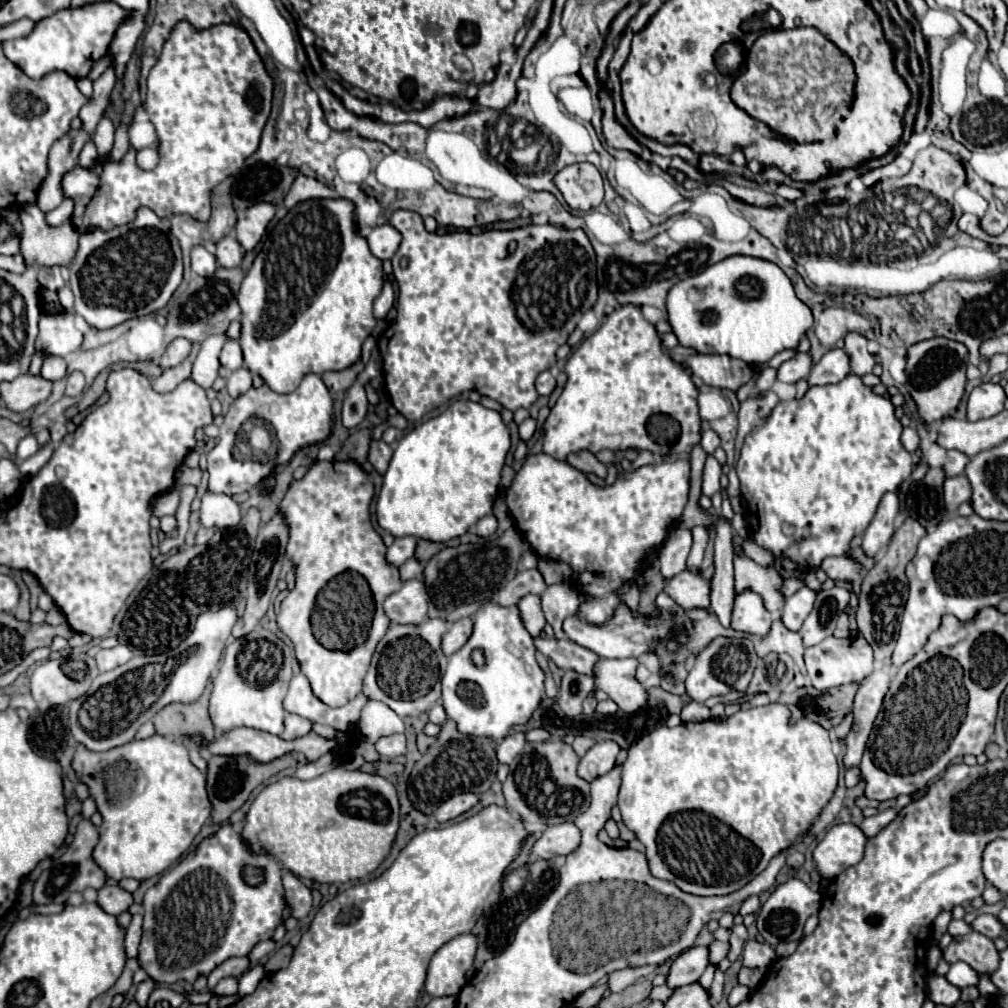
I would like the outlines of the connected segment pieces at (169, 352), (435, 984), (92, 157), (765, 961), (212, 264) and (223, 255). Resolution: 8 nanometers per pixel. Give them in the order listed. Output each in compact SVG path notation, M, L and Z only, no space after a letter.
M174 339L170 345L168 345L168 349L166 349L166 353L162 355L162 359L160 359L160 367L162 369L168 369L168 367L176 367L176 365L180 365L188 355L190 355L190 351L192 351L192 343L188 341L188 339Z
M458 935L450 943L440 947L430 961L424 991L432 997L458 995L458 991L468 981L466 973L474 963L474 955L476 955L474 935Z
M88 141L80 153L80 165L84 169L92 169L94 163L98 161L98 151L96 151L96 145L92 141Z
M748 941L742 953L742 965L748 969L758 969L758 967L768 967L772 965L778 957L776 951L766 945L766 943L758 943L758 941Z
M196 247L192 251L192 269L200 275L212 275L216 269L216 259L204 247Z
M230 235L216 243L216 259L218 259L220 267L226 267L226 269L238 267L242 261L242 255L244 255L244 251L242 251L240 243Z

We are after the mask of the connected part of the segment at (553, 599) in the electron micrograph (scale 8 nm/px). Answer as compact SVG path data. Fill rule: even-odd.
M558 583L558 585L550 585L544 593L542 593L542 609L546 615L546 621L552 625L554 629L554 637L556 639L564 639L566 633L562 631L562 623L566 617L578 613L578 595L576 589L568 583Z

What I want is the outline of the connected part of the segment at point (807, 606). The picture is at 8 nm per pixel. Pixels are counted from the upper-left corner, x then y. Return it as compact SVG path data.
M802 587L802 591L796 591L792 597L786 599L786 605L782 611L782 623L790 631L798 631L814 607L814 599L816 599L816 593L808 587Z

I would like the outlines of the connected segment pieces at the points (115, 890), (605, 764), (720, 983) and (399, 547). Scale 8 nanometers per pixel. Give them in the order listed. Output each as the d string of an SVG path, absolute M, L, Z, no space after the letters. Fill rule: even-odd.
M108 883L102 889L98 889L96 903L108 915L120 915L132 905L132 895L128 891L122 891L116 883Z
M604 741L604 743L594 745L594 747L580 759L578 775L580 775L582 779L586 779L588 783L592 783L594 779L606 775L606 773L614 767L618 753L620 753L620 747L618 747L614 741Z
M716 971L716 975L714 975L714 981L712 981L712 987L710 987L710 997L712 997L712 1001L720 1001L722 999L722 991L724 991L724 975L722 975L722 971Z
M414 537L394 539L392 547L388 547L388 551L386 551L386 563L394 565L394 567L402 567L414 555L414 547L416 547Z

